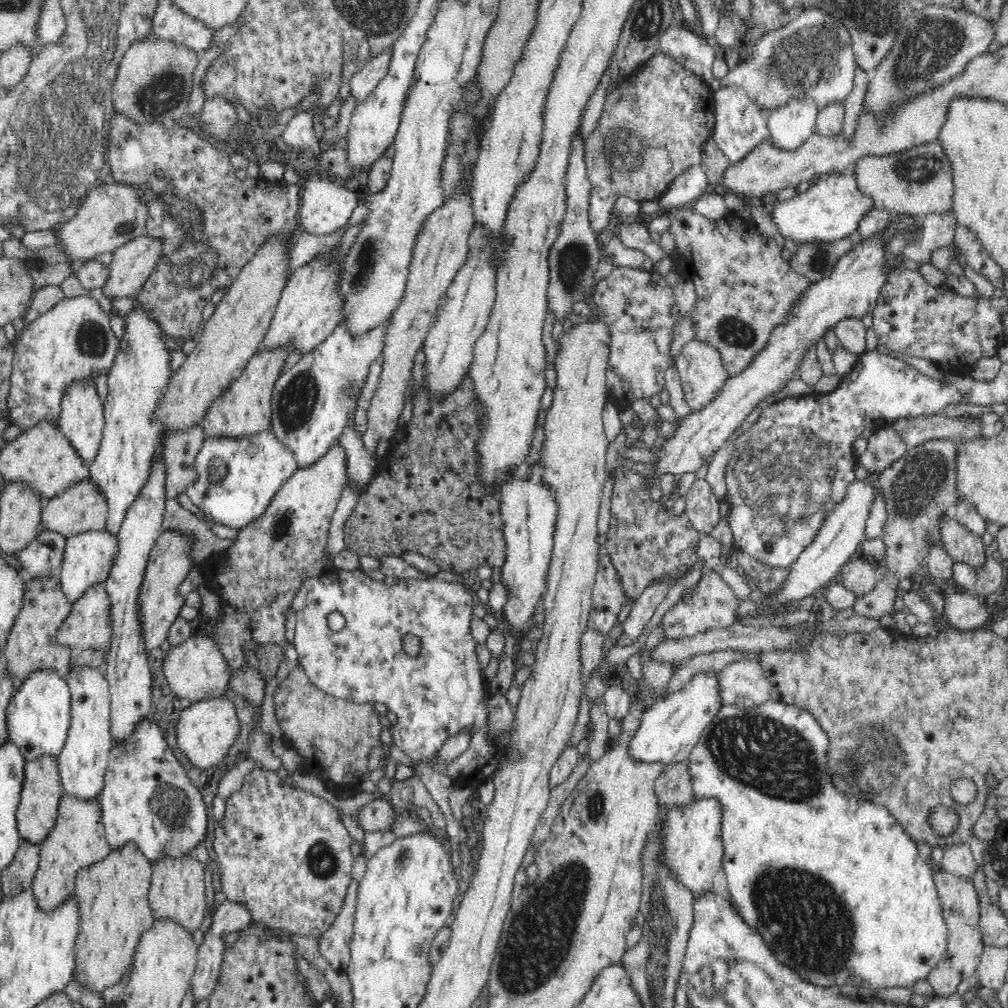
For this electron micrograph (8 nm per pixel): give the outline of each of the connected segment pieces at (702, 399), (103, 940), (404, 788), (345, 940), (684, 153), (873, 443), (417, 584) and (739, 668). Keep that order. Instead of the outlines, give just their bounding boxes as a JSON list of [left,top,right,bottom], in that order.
[[676,338,730,412],[75,841,156,994],[385,774,446,829],[319,875,364,971],[583,50,715,234],[859,426,909,473],[291,567,517,787],[719,659,771,709]]

